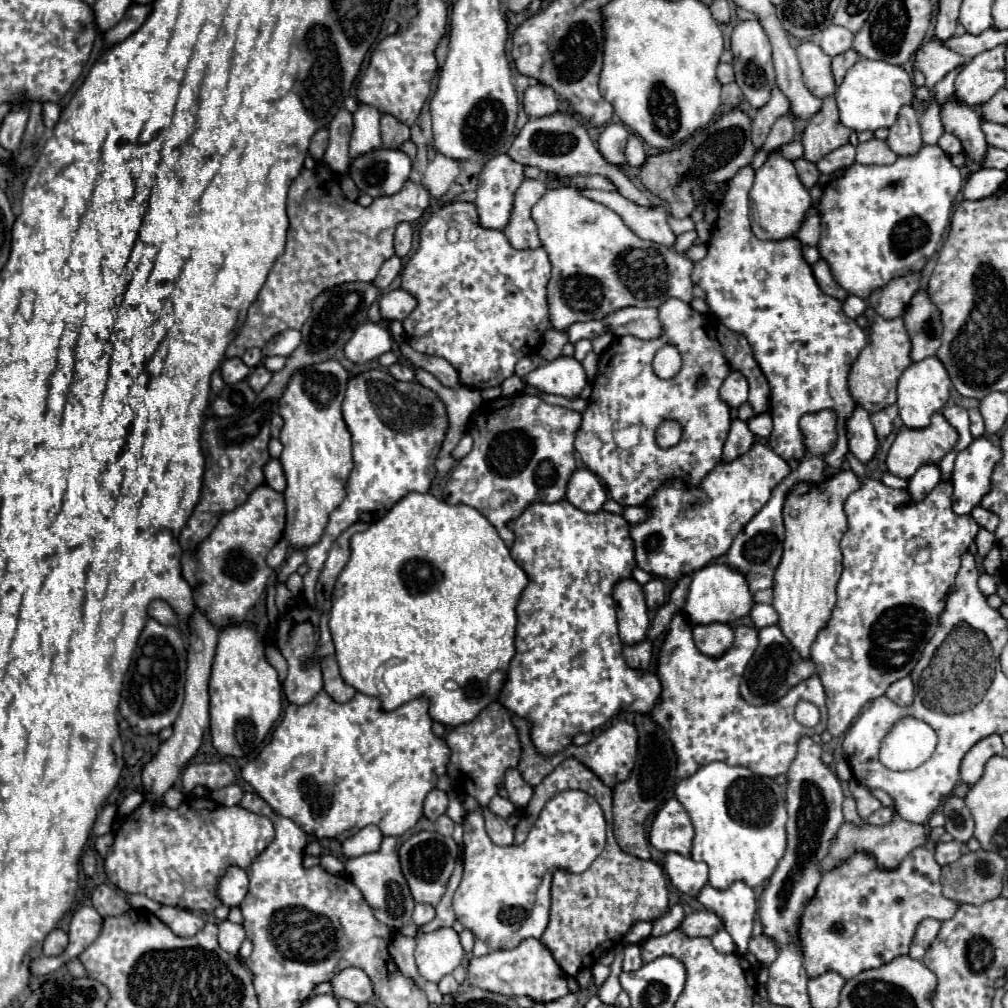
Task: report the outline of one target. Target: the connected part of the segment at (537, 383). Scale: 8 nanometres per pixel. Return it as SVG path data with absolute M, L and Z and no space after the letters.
M561 354L555 360L535 368L525 378L525 382L549 394L575 398L587 384L587 378L585 378L585 370L581 362L577 362L573 356Z

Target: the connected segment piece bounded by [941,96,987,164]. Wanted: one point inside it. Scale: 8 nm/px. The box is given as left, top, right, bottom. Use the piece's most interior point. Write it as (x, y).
(958, 119)

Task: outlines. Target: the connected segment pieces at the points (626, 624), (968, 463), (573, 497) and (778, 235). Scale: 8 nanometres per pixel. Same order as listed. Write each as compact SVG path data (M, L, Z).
M623 578L615 584L613 598L619 606L617 622L621 642L639 642L639 638L645 638L649 628L649 616L643 586L633 578Z
M987 436L973 438L973 442L957 454L951 474L953 482L953 510L969 514L981 498L991 490L991 474L1003 452Z
M587 468L575 470L575 474L571 476L569 484L567 484L567 500L589 514L595 514L599 510L603 510L603 504L607 502L607 488L603 486L603 482Z
M779 150L771 152L765 164L755 172L755 182L749 192L751 204L751 230L759 240L783 240L797 234L807 208L811 206L809 190L799 182L797 170Z

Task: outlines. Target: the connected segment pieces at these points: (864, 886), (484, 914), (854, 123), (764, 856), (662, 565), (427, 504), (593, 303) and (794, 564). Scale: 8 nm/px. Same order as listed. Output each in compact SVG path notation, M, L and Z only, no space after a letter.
M915 848L897 868L885 870L877 866L877 860L867 852L855 852L841 866L829 870L817 888L815 898L807 904L803 914L803 926L799 930L801 950L803 950L803 966L807 974L813 978L815 974L823 974L827 970L839 972L845 980L855 974L871 968L879 968L897 956L909 954L911 940L921 920L949 920L959 904L941 894L941 866L935 860L935 852L931 848Z
M567 790L555 794L539 814L527 840L521 846L495 846L483 828L481 814L467 814L463 820L465 854L463 854L463 878L453 898L453 910L457 920L469 928L479 940L487 942L493 950L515 948L525 938L539 938L549 922L549 888L553 872L569 870L583 872L603 852L605 846L605 818L595 798L581 790Z
M861 58L847 72L843 84L835 94L841 122L855 132L889 128L897 120L901 106L909 106L913 102L913 90L913 80L903 66L895 66L883 60Z
M711 762L691 778L681 780L675 798L683 804L695 828L691 858L709 866L709 884L715 890L725 890L733 882L757 888L771 878L787 844L785 792L773 778L759 776L743 766Z
M755 442L753 448L747 454L739 456L737 460L733 460L729 464L725 464L725 462L717 464L715 470L711 470L711 474L707 474L707 478L697 488L687 488L687 484L683 480L667 482L647 502L647 506L651 508L649 518L637 526L631 526L631 538L635 542L637 566L655 578L667 578L667 580L675 580L685 574L693 574L693 572L701 570L711 560L727 554L733 538L767 504L771 490L789 474L791 474L791 466L787 464L787 460L783 460L779 454L775 454L769 446Z
M432 494L405 496L401 502L397 502L397 506L393 506L393 512L389 510L381 520L371 524L365 532L359 532L351 538L351 558L335 584L333 608L331 608L331 616L329 616L329 632L331 632L333 644L335 644L335 658L337 658L337 664L341 670L341 678L349 686L353 686L357 692L363 692L367 696L379 696L379 690L375 684L375 670L383 662L389 662L391 658L411 662L413 668L421 668L421 674L425 674L425 678L421 678L419 696L423 694L429 698L429 702L431 702L429 716L445 726L457 726L463 722L471 722L471 718L475 718L475 714L479 714L479 710L483 710L483 706L487 706L487 702L493 702L497 698L497 690L489 690L489 686L487 686L489 676L493 672L505 674L509 660L515 654L515 644L513 644L515 642L515 626L517 626L515 606L517 606L517 600L519 600L523 588L527 586L527 582L529 582L529 578L527 578L525 570L511 558L501 536L497 534L497 530L489 524L489 520L481 512L477 512L471 506L453 506L453 504L435 498Z
M555 188L547 190L547 194L533 206L531 212L533 220L539 228L539 238L543 242L543 248L549 254L551 260L551 280L547 286L547 300L549 300L549 318L551 326L557 330L565 330L573 322L585 322L585 320L603 320L607 314L613 314L615 310L621 310L625 306L655 306L659 308L667 296L679 298L687 304L691 304L693 294L693 282L691 282L691 268L693 262L673 248L653 244L649 240L641 240L637 234L633 234L619 214L615 214L611 208L593 202L589 198L583 198L575 188Z
M839 470L823 482L797 482L783 506L785 516L785 544L783 558L775 570L773 582L773 608L779 614L779 628L799 654L809 656L809 646L817 632L831 618L835 606L835 584L841 574L839 542L847 532L847 516L843 502L849 494L863 486L861 478L851 470Z

